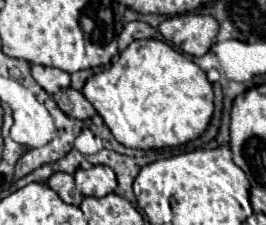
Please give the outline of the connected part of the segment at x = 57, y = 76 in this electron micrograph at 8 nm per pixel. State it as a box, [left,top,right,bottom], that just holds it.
[31,66,69,94]

